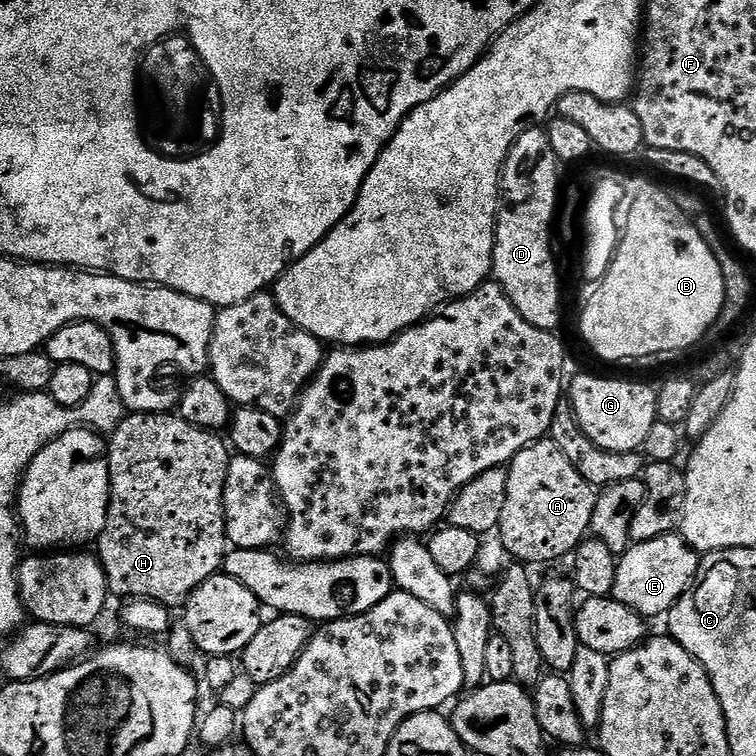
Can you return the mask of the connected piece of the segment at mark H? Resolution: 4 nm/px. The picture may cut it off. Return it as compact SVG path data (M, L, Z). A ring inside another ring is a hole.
M138 412L125 415L124 420L111 433L108 445L108 477L112 487L112 497L108 503L108 517L106 526L102 530L98 541L98 555L100 565L104 567L106 582L109 593L113 597L124 596L123 598L140 597L146 600L153 600L167 606L180 606L188 599L188 596L195 588L202 586L206 578L217 575L221 571L224 554L229 551L228 535L224 525L224 487L226 486L226 474L228 473L228 462L230 459L230 448L227 443L219 440L215 431L207 428L199 428L190 422L186 422L178 414L161 414L159 412Z

